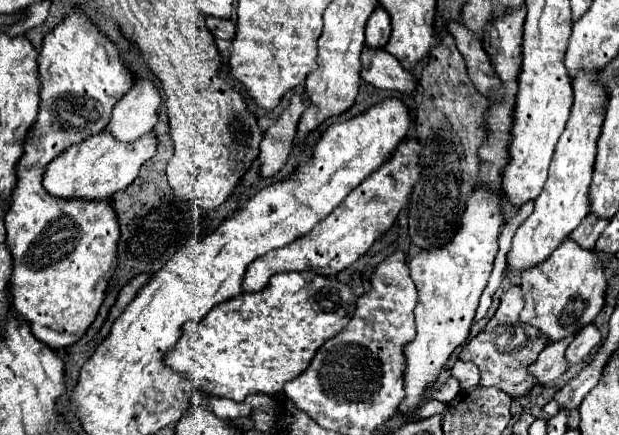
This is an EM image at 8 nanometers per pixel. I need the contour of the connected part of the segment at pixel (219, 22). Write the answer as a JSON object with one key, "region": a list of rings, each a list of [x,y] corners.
{"region":[[[206,17],[206,25],[210,29],[210,33],[214,37],[220,37],[220,39],[232,39],[234,37],[234,23],[230,19],[214,19],[214,17]]]}

